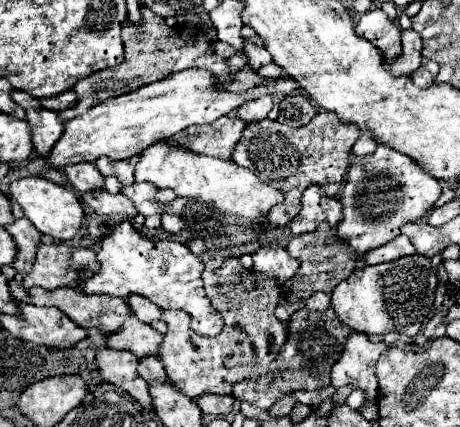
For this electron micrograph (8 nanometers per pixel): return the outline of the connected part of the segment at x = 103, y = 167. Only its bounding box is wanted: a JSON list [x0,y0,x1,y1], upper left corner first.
[96,157,138,185]

